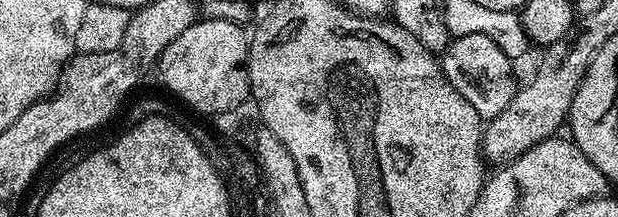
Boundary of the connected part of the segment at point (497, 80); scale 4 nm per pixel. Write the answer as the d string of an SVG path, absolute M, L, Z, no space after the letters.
M483 34L458 35L450 39L449 47L443 53L445 77L486 121L507 110L511 98L517 93L518 85L513 84L513 64L510 56L503 54L503 50Z

